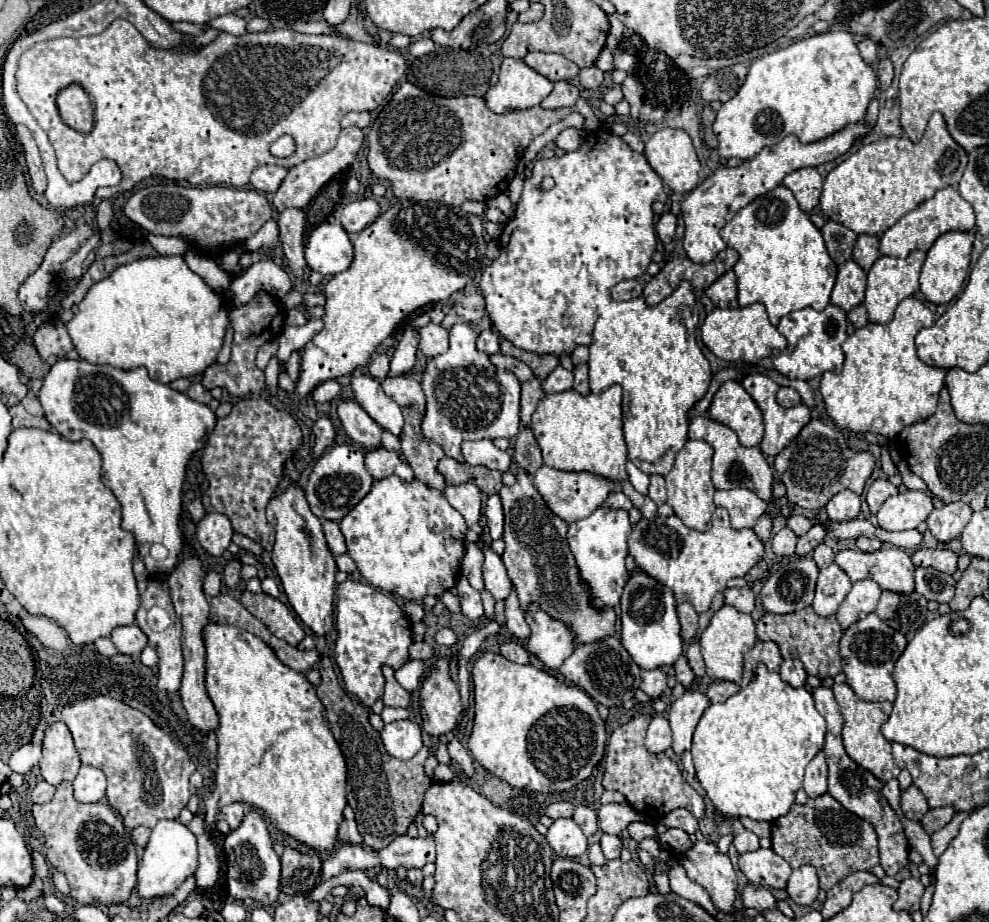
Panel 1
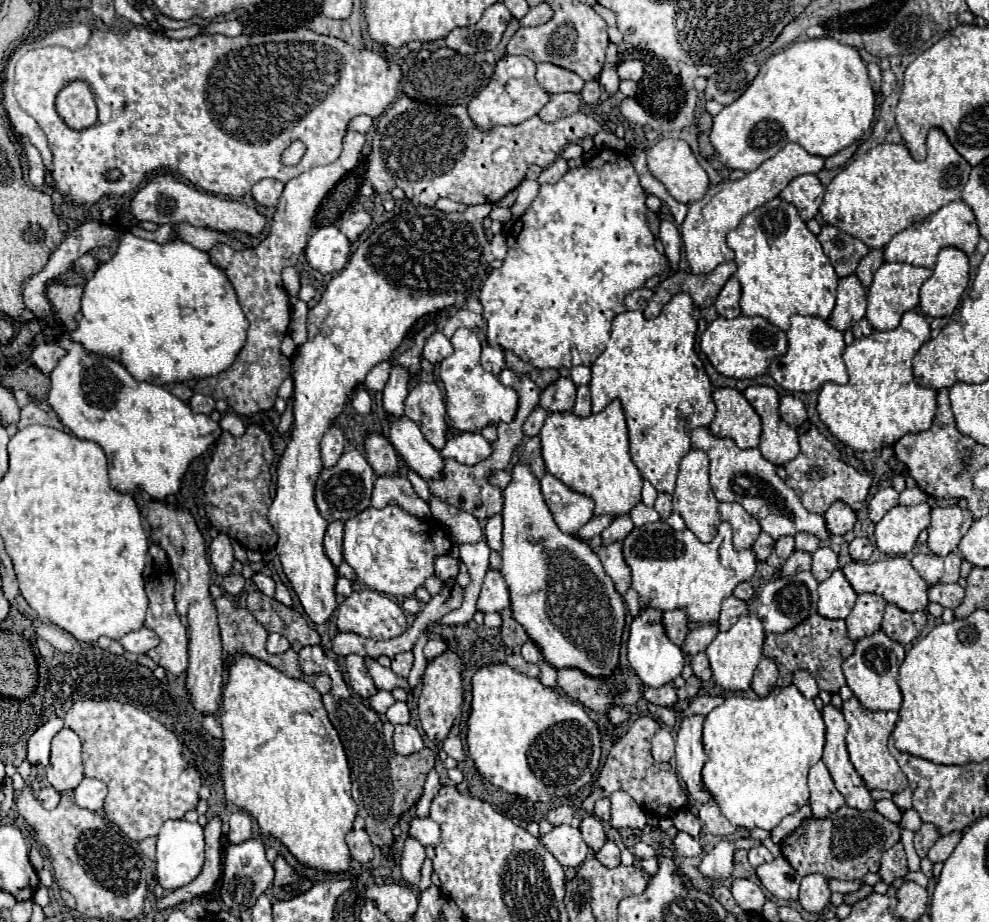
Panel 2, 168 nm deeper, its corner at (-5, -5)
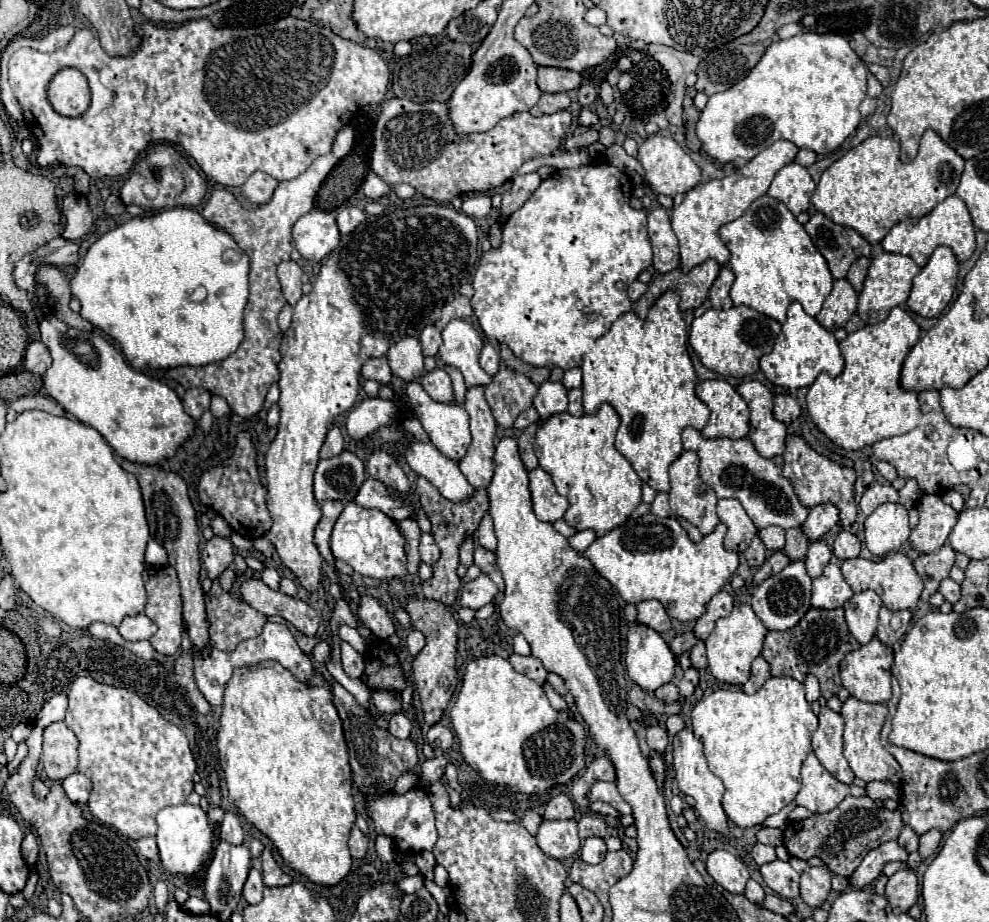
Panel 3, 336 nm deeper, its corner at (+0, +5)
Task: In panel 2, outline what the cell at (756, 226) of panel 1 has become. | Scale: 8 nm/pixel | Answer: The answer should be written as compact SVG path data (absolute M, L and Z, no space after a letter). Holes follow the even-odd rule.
M774 198L756 208L742 218L738 228L728 232L726 242L736 254L738 270L734 276L742 286L740 308L744 316L764 316L784 332L794 314L810 314L824 320L830 316L836 300L838 276L822 252L816 234L808 230L792 204Z

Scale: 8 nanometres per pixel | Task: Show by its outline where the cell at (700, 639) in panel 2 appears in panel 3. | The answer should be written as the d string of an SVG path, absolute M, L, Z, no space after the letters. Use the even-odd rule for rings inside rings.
M685 632L685 634L681 634L681 636L675 636L675 638L671 640L669 648L671 648L671 652L673 652L675 656L681 656L681 654L689 652L689 650L695 646L695 642L697 642L695 634L693 634L693 632Z

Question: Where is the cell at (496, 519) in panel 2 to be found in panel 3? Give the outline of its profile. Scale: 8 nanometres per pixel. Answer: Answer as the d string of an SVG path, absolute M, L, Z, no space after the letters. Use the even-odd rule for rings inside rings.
M485 514L479 528L477 528L477 540L483 548L495 552L497 548L497 538L495 538L495 532L493 532L493 522L491 522L491 516Z

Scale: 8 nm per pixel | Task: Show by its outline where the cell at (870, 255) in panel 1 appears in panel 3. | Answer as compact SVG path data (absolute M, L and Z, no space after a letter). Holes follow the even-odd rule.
M859 258L859 260L855 260L851 264L849 274L847 274L847 280L855 288L855 292L861 292L863 282L865 282L865 276L867 276L867 270L869 270L869 264L871 264L871 258Z

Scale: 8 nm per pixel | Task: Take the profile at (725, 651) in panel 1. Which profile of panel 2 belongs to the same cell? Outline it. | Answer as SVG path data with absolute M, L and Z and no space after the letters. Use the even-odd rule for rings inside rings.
M740 616L738 622L730 630L718 632L718 636L706 648L706 656L712 666L714 682L724 690L734 690L734 692L748 690L756 664L762 658L762 642L764 642L764 628L762 628L760 618L756 616Z

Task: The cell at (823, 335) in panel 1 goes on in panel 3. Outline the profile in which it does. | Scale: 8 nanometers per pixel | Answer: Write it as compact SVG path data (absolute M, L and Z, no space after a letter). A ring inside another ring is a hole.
M793 302L787 310L787 322L781 326L781 334L773 346L773 352L761 358L761 370L775 386L787 390L809 388L821 372L827 372L831 378L839 376L843 370L843 356L833 332L825 330L813 316L805 314L799 302Z

